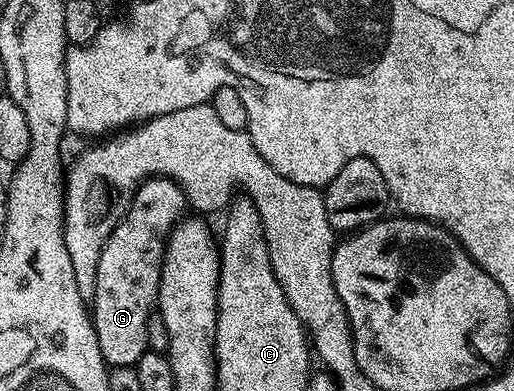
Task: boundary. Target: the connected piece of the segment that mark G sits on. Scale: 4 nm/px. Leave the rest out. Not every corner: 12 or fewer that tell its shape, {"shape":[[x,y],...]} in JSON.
{"shape":[[146,178],[103,244],[91,317],[110,367],[149,350],[165,244],[186,210]]}

